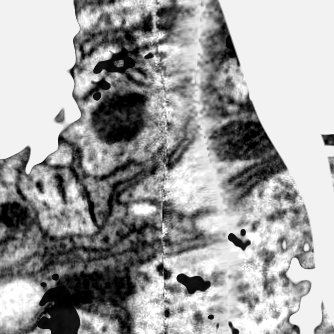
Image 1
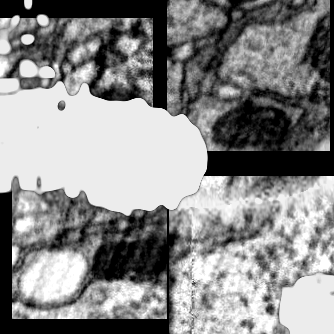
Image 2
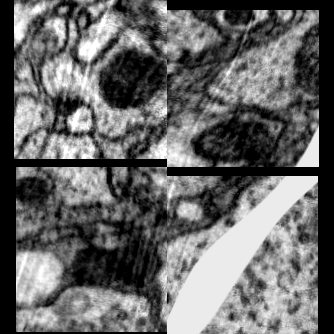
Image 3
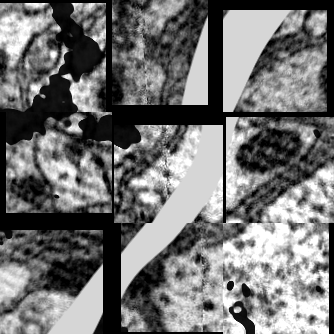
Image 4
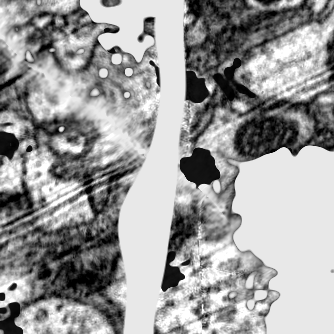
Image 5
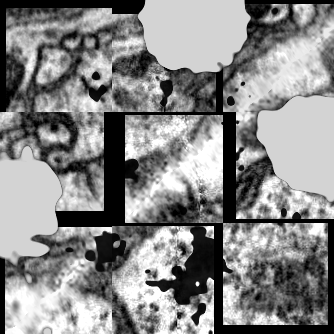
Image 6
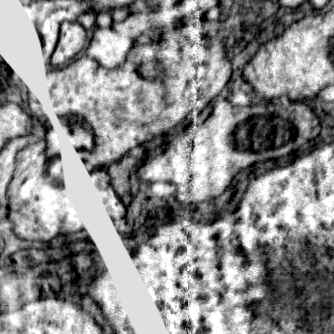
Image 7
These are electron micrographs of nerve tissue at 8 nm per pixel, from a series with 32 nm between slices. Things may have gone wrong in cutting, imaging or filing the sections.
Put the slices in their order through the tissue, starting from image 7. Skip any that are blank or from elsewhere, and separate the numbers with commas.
7, 6, 5, 4, 1, 3, 2

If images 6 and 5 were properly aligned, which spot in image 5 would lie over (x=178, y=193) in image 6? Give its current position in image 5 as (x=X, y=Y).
(x=182, y=204)

